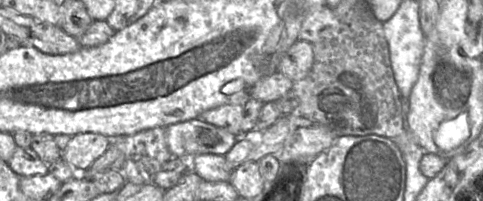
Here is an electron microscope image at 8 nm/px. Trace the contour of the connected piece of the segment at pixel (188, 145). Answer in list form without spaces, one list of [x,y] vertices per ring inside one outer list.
[[[200,117],[165,127],[167,147],[173,158],[193,158],[198,154],[225,156],[238,137]]]

